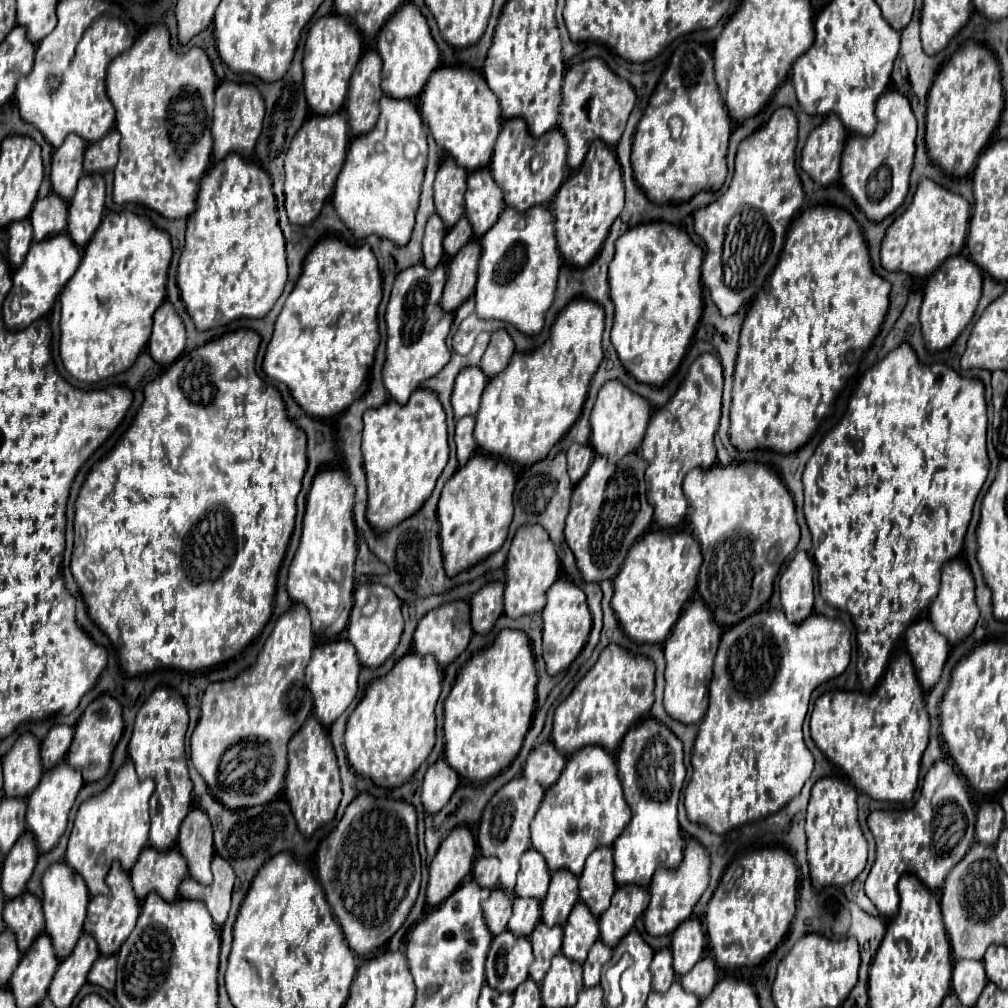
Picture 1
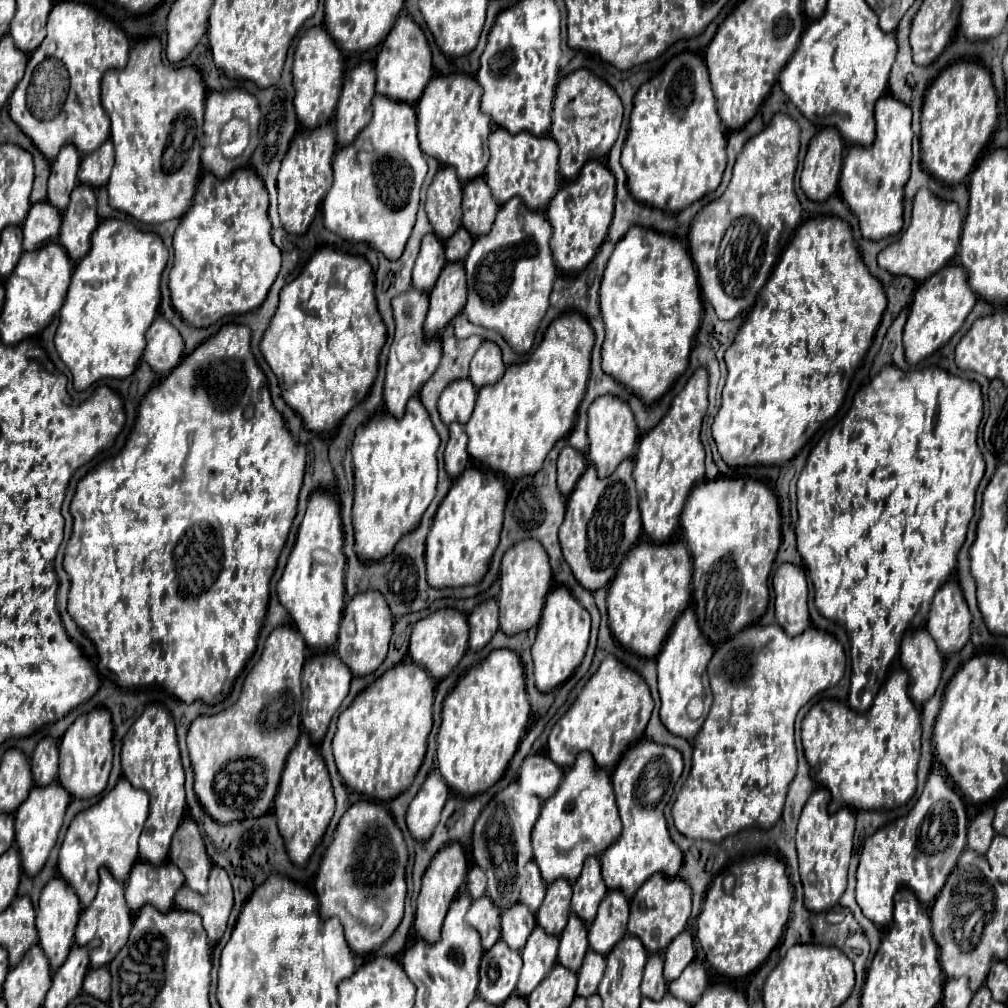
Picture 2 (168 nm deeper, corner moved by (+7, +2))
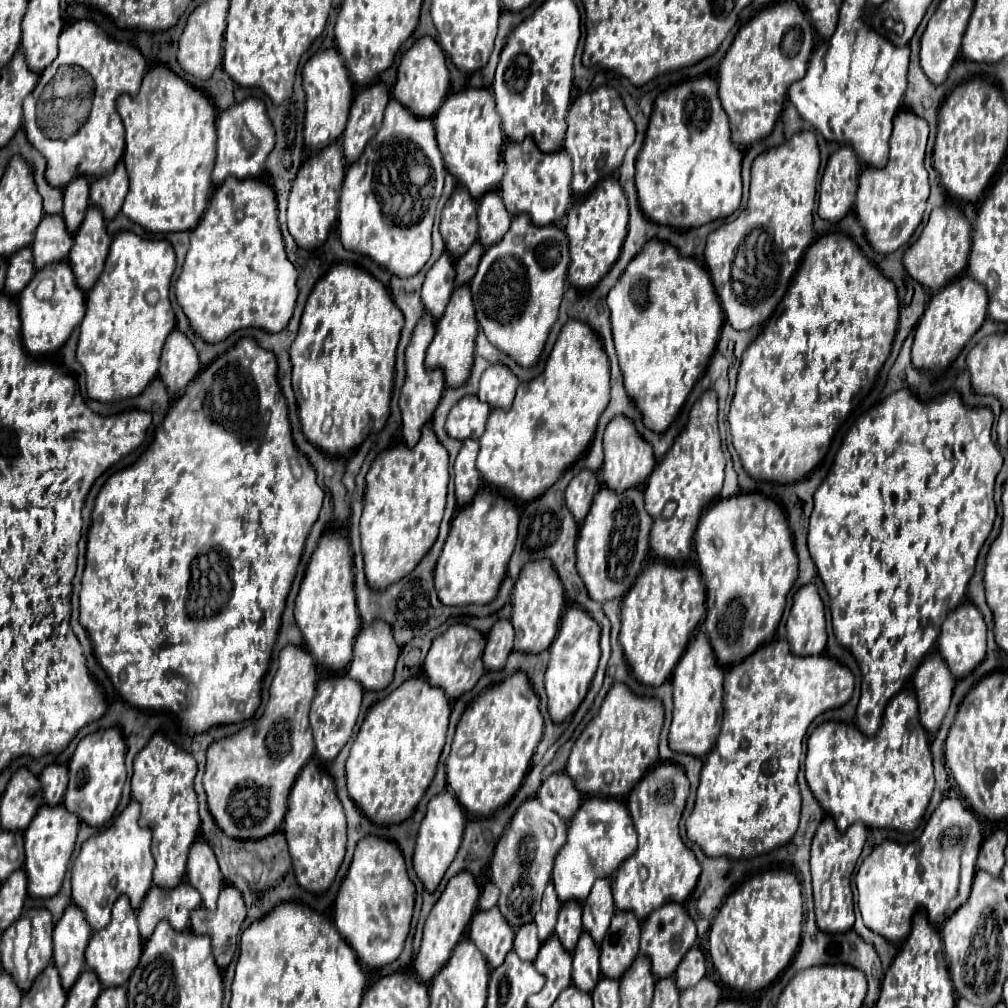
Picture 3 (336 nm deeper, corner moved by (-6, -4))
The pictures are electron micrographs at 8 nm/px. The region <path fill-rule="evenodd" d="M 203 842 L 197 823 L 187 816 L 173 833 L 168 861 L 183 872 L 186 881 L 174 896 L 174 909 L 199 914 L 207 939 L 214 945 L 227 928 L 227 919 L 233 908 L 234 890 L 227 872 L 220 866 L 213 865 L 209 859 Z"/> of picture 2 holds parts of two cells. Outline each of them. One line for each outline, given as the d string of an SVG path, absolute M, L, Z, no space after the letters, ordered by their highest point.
M191 817L183 819L172 836L168 861L175 864L185 876L185 885L191 891L205 895L213 865L204 847L197 823Z
M214 865L209 874L208 891L205 895L191 891L184 884L174 896L174 909L201 916L204 932L211 945L216 944L227 928L227 919L234 901L231 885L227 872Z

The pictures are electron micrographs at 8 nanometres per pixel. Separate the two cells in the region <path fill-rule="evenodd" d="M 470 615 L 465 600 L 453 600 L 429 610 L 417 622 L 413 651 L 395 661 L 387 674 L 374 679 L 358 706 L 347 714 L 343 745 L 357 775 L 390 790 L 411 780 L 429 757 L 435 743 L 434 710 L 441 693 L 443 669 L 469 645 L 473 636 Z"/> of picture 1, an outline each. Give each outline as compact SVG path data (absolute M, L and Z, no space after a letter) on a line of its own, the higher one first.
M453 600L429 610L417 622L413 634L413 651L421 656L432 654L441 667L450 665L469 645L473 636L470 605L465 600Z
M410 651L390 666L387 674L373 680L366 688L363 698L353 711L349 712L343 745L347 760L357 775L365 776L377 786L394 789L411 780L414 772L425 762L435 743L436 718L434 710L441 693L443 667L432 654L421 656Z

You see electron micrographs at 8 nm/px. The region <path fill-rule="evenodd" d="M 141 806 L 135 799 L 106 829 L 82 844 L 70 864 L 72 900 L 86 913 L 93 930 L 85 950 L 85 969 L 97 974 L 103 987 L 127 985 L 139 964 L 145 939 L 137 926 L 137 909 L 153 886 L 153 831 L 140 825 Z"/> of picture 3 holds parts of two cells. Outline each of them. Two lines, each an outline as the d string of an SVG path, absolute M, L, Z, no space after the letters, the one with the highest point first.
M135 799L120 812L106 829L82 844L80 853L74 854L70 864L72 900L86 913L86 920L93 931L110 923L114 901L120 895L130 899L132 908L139 909L148 890L153 886L151 841L153 831L140 825L141 806Z
M120 895L114 901L110 923L91 935L85 950L85 969L97 974L103 987L127 985L132 971L139 964L145 941L137 926L137 909L132 908L128 897Z

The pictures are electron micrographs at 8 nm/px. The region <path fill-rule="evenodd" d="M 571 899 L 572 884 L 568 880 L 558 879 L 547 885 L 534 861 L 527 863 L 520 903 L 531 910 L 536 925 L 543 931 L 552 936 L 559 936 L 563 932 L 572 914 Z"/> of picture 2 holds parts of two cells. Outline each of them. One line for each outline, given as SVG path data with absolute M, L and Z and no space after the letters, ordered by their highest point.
M534 861L527 863L526 880L522 884L522 892L520 893L520 903L527 906L536 915L541 908L545 899L548 885L540 876L540 870Z
M558 879L548 885L545 899L535 915L536 925L549 935L559 936L572 914L571 899L572 884L568 880Z

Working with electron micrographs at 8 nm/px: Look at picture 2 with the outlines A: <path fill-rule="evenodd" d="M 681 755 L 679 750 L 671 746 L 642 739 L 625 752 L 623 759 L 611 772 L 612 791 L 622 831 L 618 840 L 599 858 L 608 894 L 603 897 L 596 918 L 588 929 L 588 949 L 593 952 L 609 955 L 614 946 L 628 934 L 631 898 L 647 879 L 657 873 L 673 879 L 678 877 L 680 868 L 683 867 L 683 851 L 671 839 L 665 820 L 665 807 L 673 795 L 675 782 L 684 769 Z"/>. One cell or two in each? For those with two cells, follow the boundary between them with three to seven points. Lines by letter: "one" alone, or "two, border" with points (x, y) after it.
A: two, border (608, 891), (618, 889), (629, 901)

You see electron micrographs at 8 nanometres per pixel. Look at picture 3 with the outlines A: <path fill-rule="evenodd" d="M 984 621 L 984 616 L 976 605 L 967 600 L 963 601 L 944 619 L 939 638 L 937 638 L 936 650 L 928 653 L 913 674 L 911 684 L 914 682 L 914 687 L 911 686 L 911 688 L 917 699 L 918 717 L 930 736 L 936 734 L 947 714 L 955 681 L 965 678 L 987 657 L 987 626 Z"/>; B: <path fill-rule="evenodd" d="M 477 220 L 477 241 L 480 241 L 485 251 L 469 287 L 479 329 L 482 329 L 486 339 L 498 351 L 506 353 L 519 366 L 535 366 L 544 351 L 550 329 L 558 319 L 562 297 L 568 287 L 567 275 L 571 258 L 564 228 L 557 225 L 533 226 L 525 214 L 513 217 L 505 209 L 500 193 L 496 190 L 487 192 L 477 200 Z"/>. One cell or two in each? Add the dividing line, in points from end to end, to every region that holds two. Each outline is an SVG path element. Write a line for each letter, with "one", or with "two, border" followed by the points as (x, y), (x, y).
A: two, border (936, 649), (947, 663), (947, 667), (955, 680)
B: two, border (513, 217), (510, 220), (509, 227), (499, 240), (485, 249)

